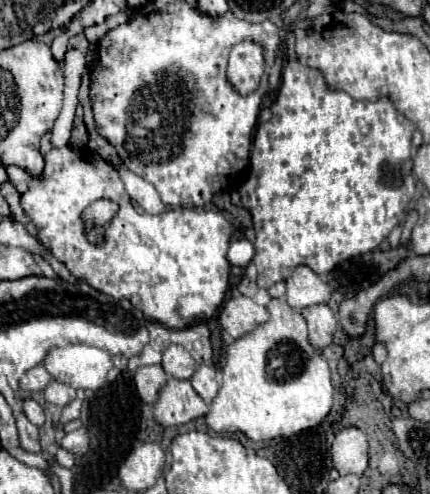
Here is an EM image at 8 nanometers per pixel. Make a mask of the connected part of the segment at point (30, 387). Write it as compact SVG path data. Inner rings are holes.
M37 365L33 369L29 369L21 381L19 381L19 387L25 391L25 393L35 393L35 391L43 391L45 385L49 385L51 381L51 375L45 371L43 365Z

